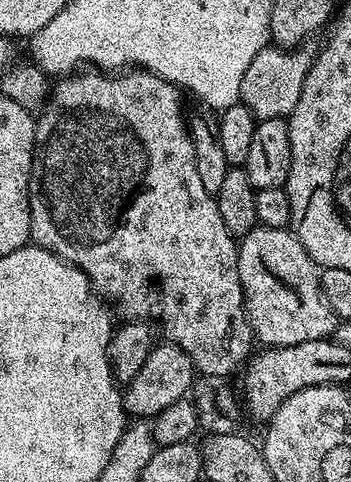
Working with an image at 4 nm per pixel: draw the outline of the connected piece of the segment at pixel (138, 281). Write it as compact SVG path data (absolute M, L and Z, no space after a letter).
M76 71L57 81L42 112L36 117L36 154L32 160L32 178L28 184L32 241L57 253L69 265L77 265L87 277L92 278L96 292L107 298L115 312L124 316L122 318L151 319L158 323L160 329L164 328L164 337L190 357L197 374L213 379L228 379L236 368L237 372L252 356L254 334L248 314L244 312L242 279L238 275L238 241L226 223L222 223L222 211L218 211L215 196L202 187L198 163L194 163L190 125L186 117L184 121L184 109L180 106L181 90L147 71L124 71L119 75L109 75L104 71Z

